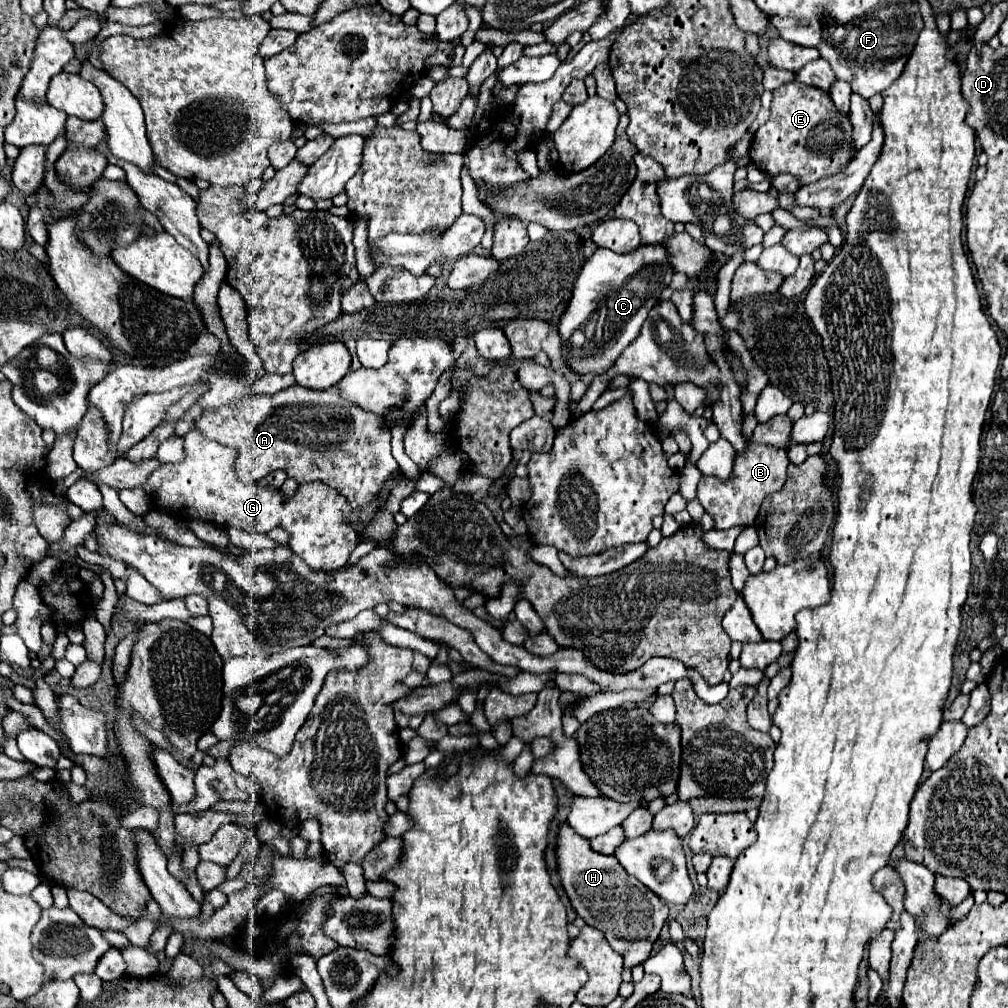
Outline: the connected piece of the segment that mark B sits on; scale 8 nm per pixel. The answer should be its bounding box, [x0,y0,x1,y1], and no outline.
[697,442,787,530]

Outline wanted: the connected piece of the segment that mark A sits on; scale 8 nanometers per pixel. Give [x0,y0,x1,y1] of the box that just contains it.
[195,384,399,508]

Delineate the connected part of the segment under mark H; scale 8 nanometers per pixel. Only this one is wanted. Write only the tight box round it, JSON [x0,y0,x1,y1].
[555,822,669,970]

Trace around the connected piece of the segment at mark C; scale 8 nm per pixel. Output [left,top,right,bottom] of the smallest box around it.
[559,244,673,376]

